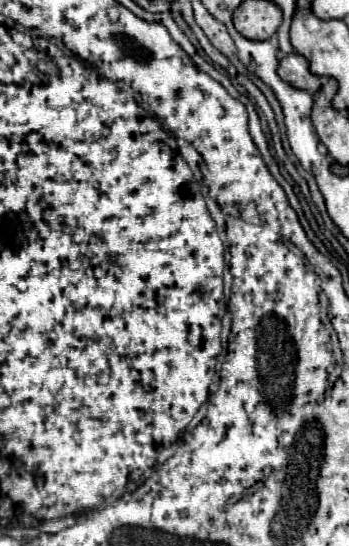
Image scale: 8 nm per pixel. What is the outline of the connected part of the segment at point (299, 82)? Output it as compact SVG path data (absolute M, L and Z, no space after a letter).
M291 53L285 55L279 61L279 69L277 69L279 77L289 83L295 89L303 89L303 91L317 91L321 87L321 81L317 75L311 75L309 71L309 63L303 55L299 53Z

